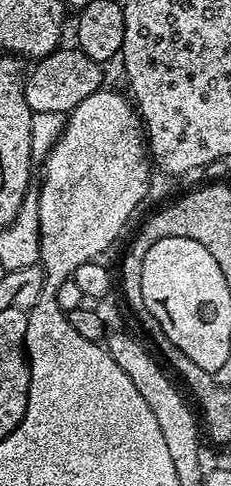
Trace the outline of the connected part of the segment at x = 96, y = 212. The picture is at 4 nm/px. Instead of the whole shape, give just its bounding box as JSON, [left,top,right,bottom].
[35,89,154,279]

